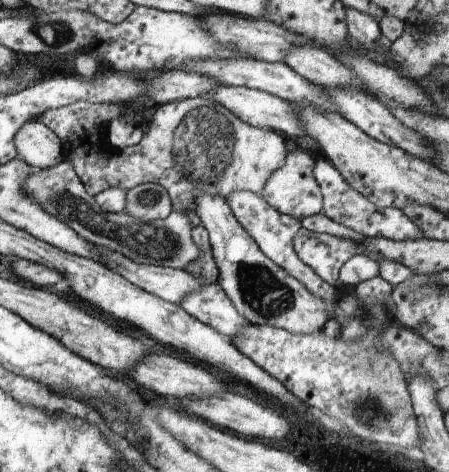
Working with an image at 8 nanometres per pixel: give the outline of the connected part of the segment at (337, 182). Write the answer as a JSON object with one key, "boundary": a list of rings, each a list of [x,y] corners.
{"boundary":[[[316,160],[313,169],[314,179],[320,186],[323,197],[322,213],[332,221],[354,229],[368,239],[387,239],[404,241],[422,239],[425,235],[414,225],[400,209],[395,207],[376,207],[367,197],[354,189],[340,172],[327,160]]]}

